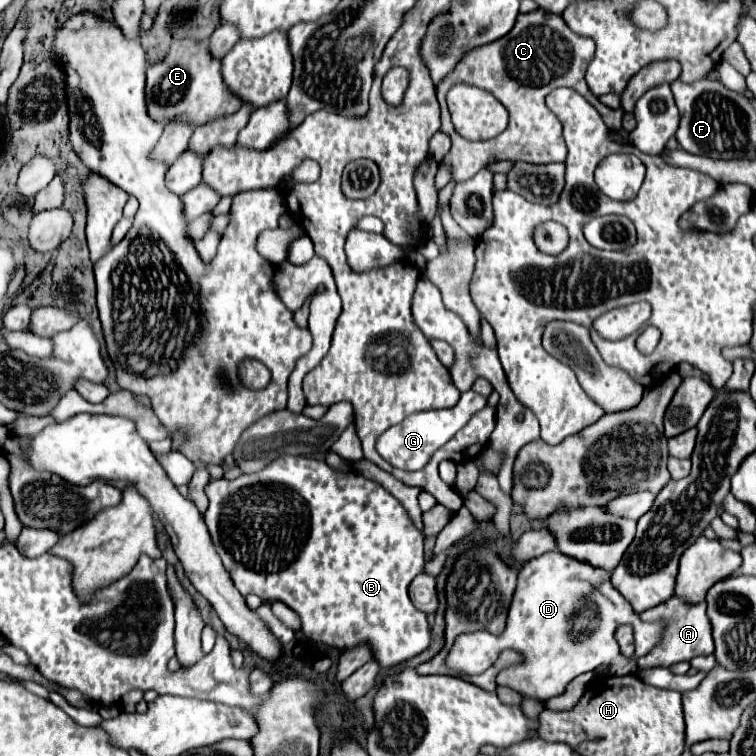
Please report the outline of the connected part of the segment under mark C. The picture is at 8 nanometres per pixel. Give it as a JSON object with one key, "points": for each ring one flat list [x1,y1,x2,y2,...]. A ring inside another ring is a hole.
{"points":[[536,9,528,15,520,13,510,33,506,33,498,41,492,41,492,45,488,43,488,45,468,51,464,59,454,67,454,71,450,71,436,87,438,103,442,109,440,129,452,139,450,153,438,165,450,167,452,181,458,183,458,181,474,177,488,163,490,157,496,157,500,161,520,159,528,163,566,161,568,149,562,137,562,123,556,119,556,115,546,105,546,95,558,87,572,87,580,91,580,95,586,97,598,109,608,129,620,129,624,111,622,109,614,111,602,105,584,81,584,73,592,57,594,57,594,41,576,35,564,23,560,15,544,13,544,9],[460,81,484,87,486,91,494,93,496,99,508,109,510,123,504,133,488,141,468,141,454,131,454,125,450,121,450,112,446,107,446,93,454,83,460,83]]}

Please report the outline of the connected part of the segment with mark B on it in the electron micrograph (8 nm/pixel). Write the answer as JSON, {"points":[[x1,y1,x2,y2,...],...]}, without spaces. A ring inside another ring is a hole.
{"points":[[284,455,276,461,272,461,268,467,264,467,260,473,242,475,242,477,232,479,232,481,230,479,212,479,206,485,206,495,210,499,208,511,204,513,206,527,210,531,216,553,220,555,220,559,222,559,226,571,230,573,232,581,236,579,236,589,242,595,256,593,262,601,282,601,282,603,286,603,292,611,296,611,300,615,304,635,312,641,334,645,338,649,352,647,354,643,360,643,360,641,370,641,374,657,380,661,380,667,384,667,384,669,392,669,392,667,420,655,422,651,426,651,430,647,430,627,428,627,428,621,426,621,426,613,418,611,408,597,410,581,416,575,420,575,424,571,424,565,426,565,424,549,422,549,424,537,412,525,404,507,380,483,358,475,354,469,338,471,338,469,332,469,326,461,318,461,318,459,310,459,310,457]]}

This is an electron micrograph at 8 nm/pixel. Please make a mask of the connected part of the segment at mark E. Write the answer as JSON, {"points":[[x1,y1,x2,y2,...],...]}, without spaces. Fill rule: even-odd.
{"points":[[174,39,166,57,148,67,146,101,148,113,162,123,168,123,172,117,188,117,188,121,196,121,196,125,202,125,212,117,236,113,236,109,240,109,244,103,224,83,220,59,210,53,208,41,196,39]]}

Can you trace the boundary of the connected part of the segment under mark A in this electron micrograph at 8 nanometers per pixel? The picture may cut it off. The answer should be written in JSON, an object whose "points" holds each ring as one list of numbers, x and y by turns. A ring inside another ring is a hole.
{"points":[[674,595,666,603,660,603,658,607,652,607,644,613,640,613,642,621,656,621,656,619,668,619,668,629,660,645,656,645,648,655,638,659,640,669,648,667,670,667,678,661,690,661,698,655,712,655,714,653,714,641,712,641,712,625,706,615,706,601,700,603,688,603,682,597]]}

